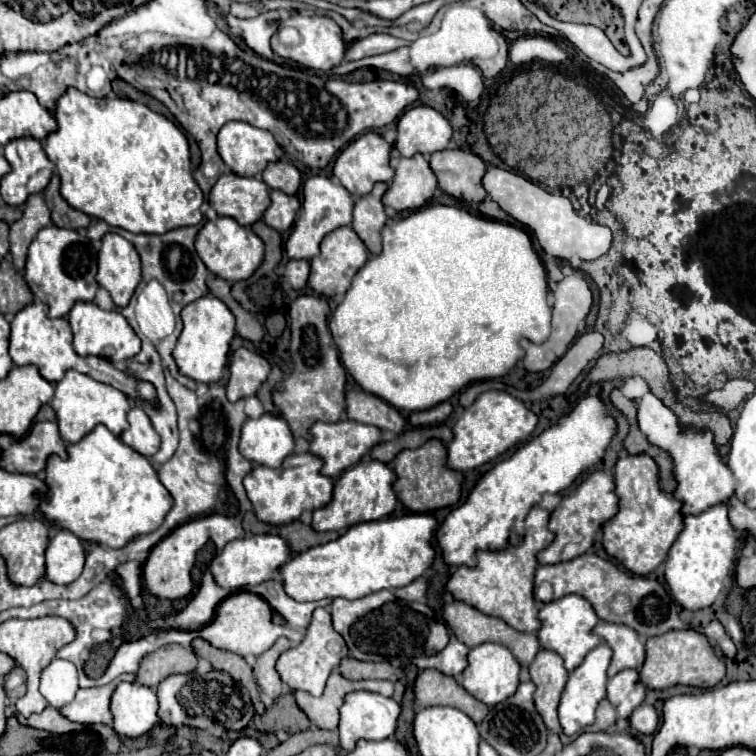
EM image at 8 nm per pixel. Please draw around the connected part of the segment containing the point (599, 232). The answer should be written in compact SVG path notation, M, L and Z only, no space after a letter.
M500 167L488 169L482 183L486 193L500 205L502 211L506 211L510 217L514 217L534 233L540 247L548 255L554 255L560 259L570 259L572 255L576 255L582 261L592 261L608 253L612 245L612 231L606 225L598 225L590 219L580 217L574 211L570 199L566 199L564 195L548 193L542 187L528 181L526 177L520 177Z

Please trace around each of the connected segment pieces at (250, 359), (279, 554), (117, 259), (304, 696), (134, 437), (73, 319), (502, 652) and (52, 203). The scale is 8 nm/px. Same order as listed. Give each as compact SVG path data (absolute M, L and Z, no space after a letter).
M238 349L230 357L230 379L226 385L226 393L230 401L238 401L242 397L256 395L260 385L268 379L270 363L254 351Z
M248 535L242 539L230 541L224 547L224 551L214 557L210 569L220 587L240 589L240 587L260 585L264 581L270 581L290 557L292 557L292 549L288 541L282 539L280 535Z
M106 233L98 251L96 281L112 295L118 307L126 307L140 283L140 257L130 241L118 233Z
M334 669L332 675L328 677L322 697L312 697L306 691L294 691L294 697L300 709L304 709L304 713L310 717L312 723L316 723L320 729L336 729L344 695L352 691L360 691L360 689L374 691L384 697L392 697L394 683L392 681L350 681L342 677L338 669Z
M134 405L128 413L128 423L130 427L120 435L120 439L140 455L152 457L160 447L160 435L154 431L148 415Z
M76 303L68 313L68 321L74 333L74 351L82 357L104 357L110 363L132 359L140 351L140 339L118 311L104 311L96 303Z
M482 643L468 653L468 667L460 677L462 687L474 695L476 699L484 701L488 707L498 705L500 701L512 697L520 683L520 663L518 659L500 643Z
M54 175L50 179L50 185L44 189L44 199L52 211L54 225L60 225L64 229L86 229L90 225L90 217L86 213L70 207L62 199L62 195L58 191L58 183L60 183L60 179L58 179L58 175Z

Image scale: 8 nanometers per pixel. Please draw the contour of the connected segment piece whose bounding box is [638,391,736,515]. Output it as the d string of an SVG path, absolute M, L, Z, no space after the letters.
M646 393L642 403L638 405L638 425L640 431L652 441L652 445L660 445L660 449L672 453L676 465L676 481L678 487L674 497L682 501L682 513L702 513L704 509L718 505L720 501L728 501L736 491L736 481L732 477L730 467L722 461L718 453L718 445L714 443L712 431L698 431L696 427L680 425L676 413L666 407L654 393Z

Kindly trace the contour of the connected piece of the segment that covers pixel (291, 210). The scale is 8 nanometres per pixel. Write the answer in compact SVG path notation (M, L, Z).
M272 191L270 199L272 199L272 203L264 213L264 223L276 231L288 231L294 225L294 219L298 215L300 201L292 195L286 195L280 191Z

